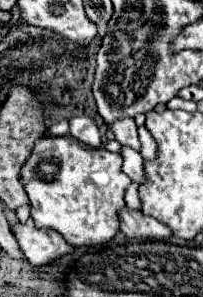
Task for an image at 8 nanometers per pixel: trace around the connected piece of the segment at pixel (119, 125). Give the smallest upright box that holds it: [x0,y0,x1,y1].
[109,118,139,150]

